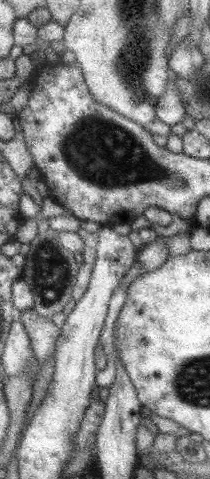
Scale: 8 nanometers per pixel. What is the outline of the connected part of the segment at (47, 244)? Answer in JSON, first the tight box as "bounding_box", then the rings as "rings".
{"bounding_box":[20,228,79,320],"rings":[[[50,228],[34,236],[24,257],[20,278],[26,281],[32,292],[34,313],[38,313],[38,317],[50,320],[51,315],[62,311],[64,305],[70,301],[79,264],[74,260],[71,251],[60,246],[56,240],[56,231]]]}

